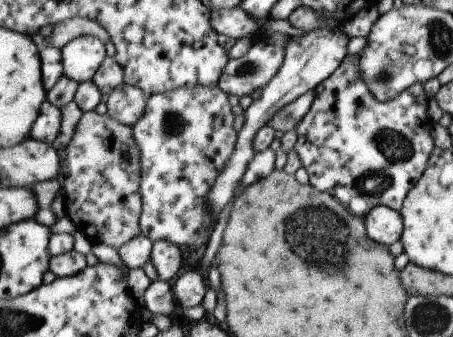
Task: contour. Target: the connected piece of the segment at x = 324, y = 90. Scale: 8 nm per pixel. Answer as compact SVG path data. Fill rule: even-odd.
M347 54L341 63L335 68L335 71L323 80L320 84L317 84L316 88L313 88L313 100L307 113L299 120L299 123L295 126L297 134L297 140L294 144L295 154L299 157L301 167L307 173L309 186L315 188L317 192L325 192L330 196L333 196L340 204L345 208L345 212L349 212L351 216L357 216L359 218L365 217L375 206L383 205L391 210L398 212L401 209L402 201L405 199L407 192L413 188L413 184L419 180L421 174L425 171L429 156L434 148L433 140L431 139L431 130L433 122L427 118L427 102L428 98L423 91L422 84L413 84L409 88L398 96L395 96L393 100L387 100L387 102L377 102L371 92L365 88L365 84L361 82L359 78L359 68L357 68L357 54L349 56Z

